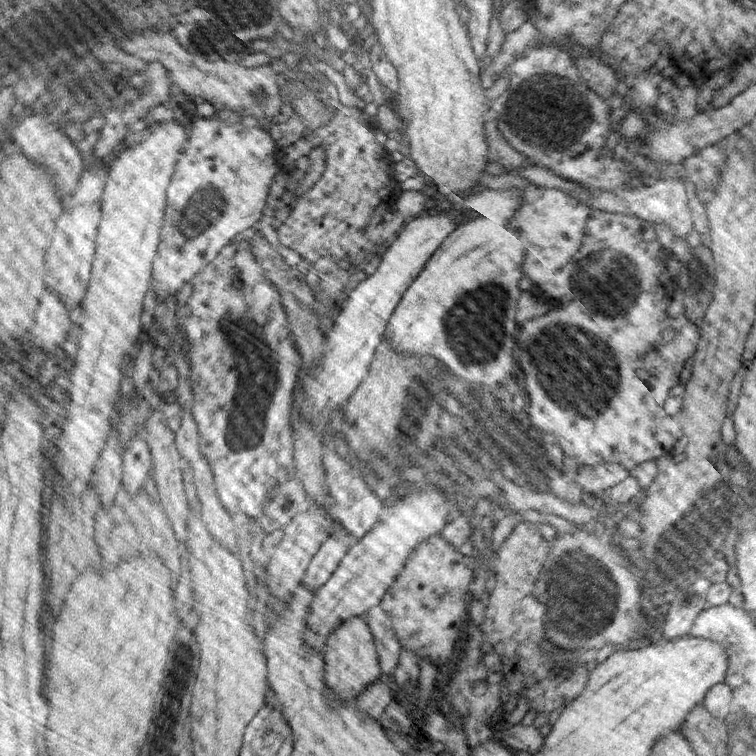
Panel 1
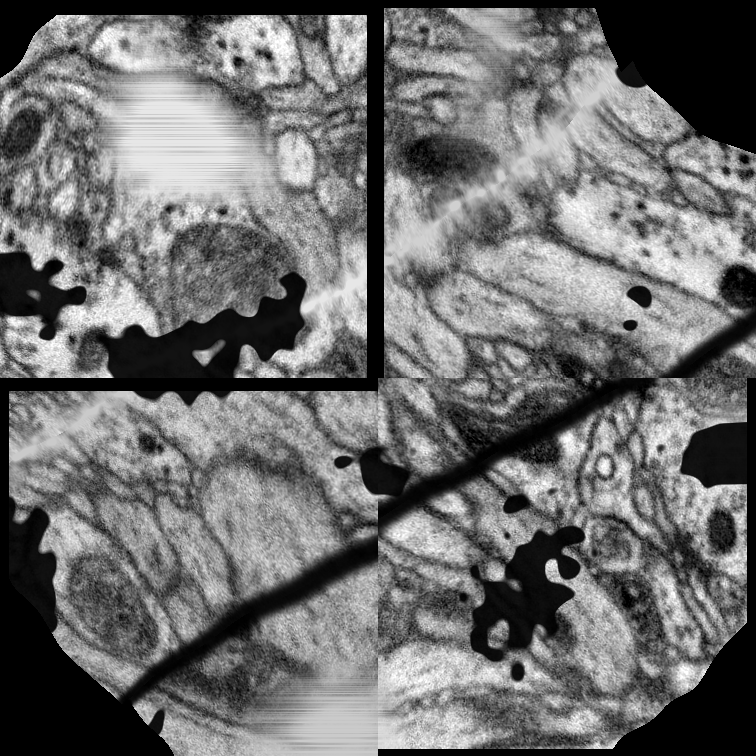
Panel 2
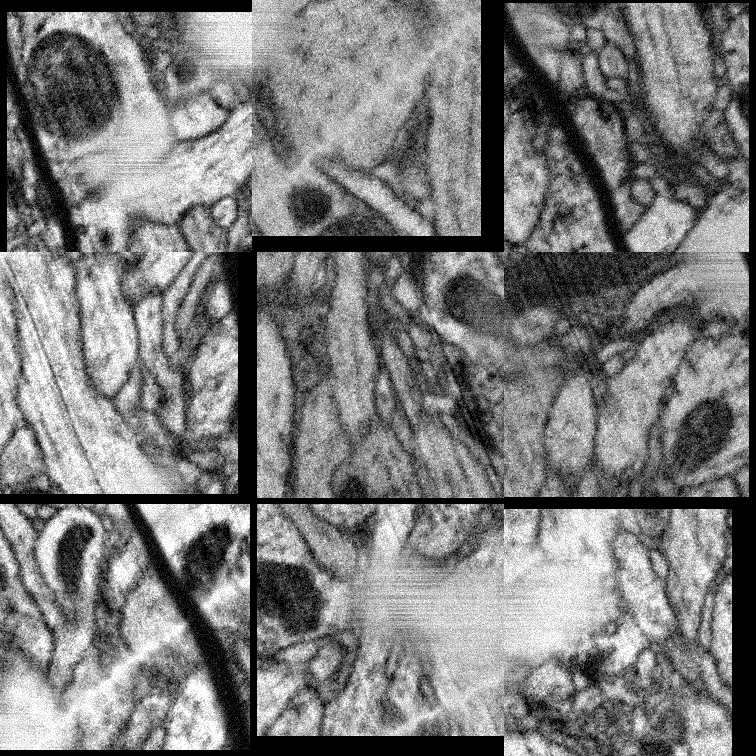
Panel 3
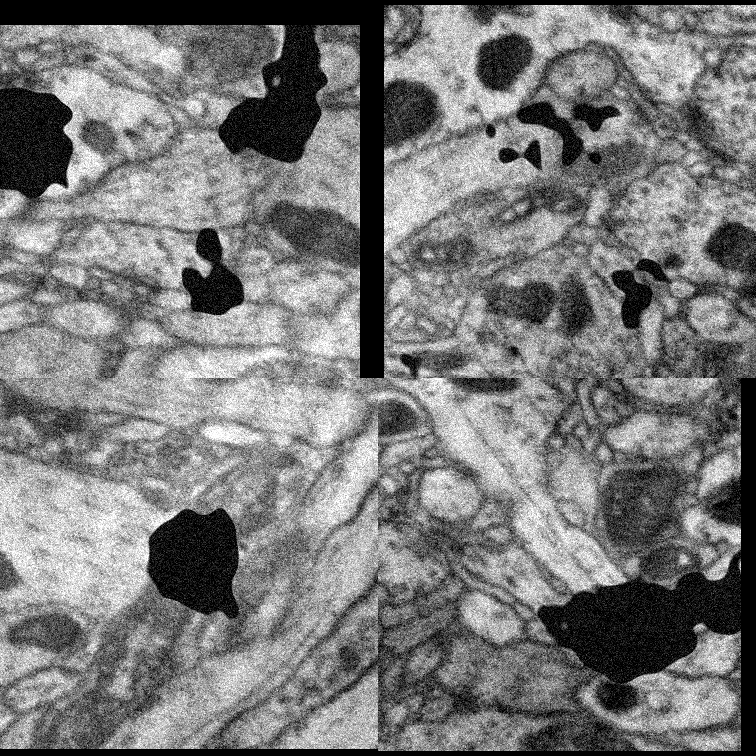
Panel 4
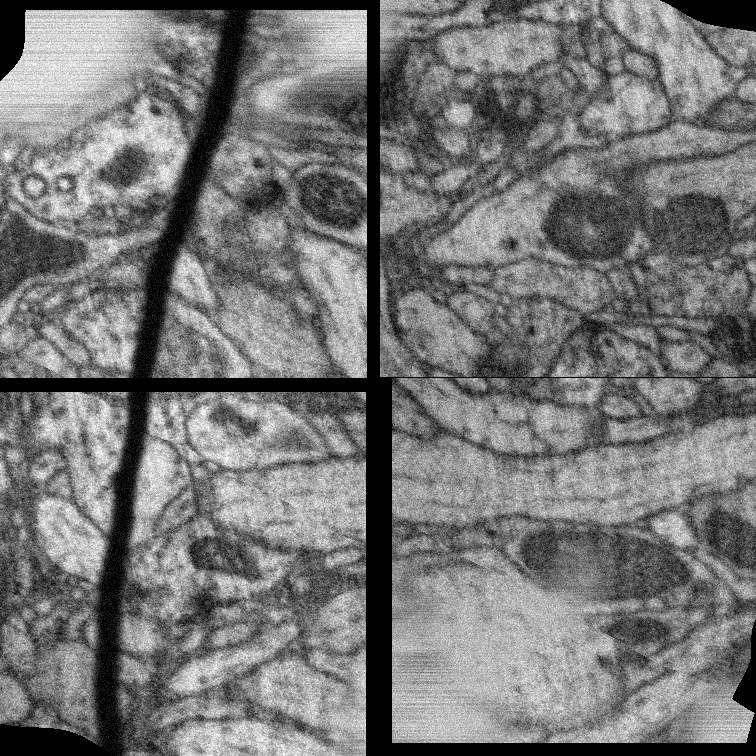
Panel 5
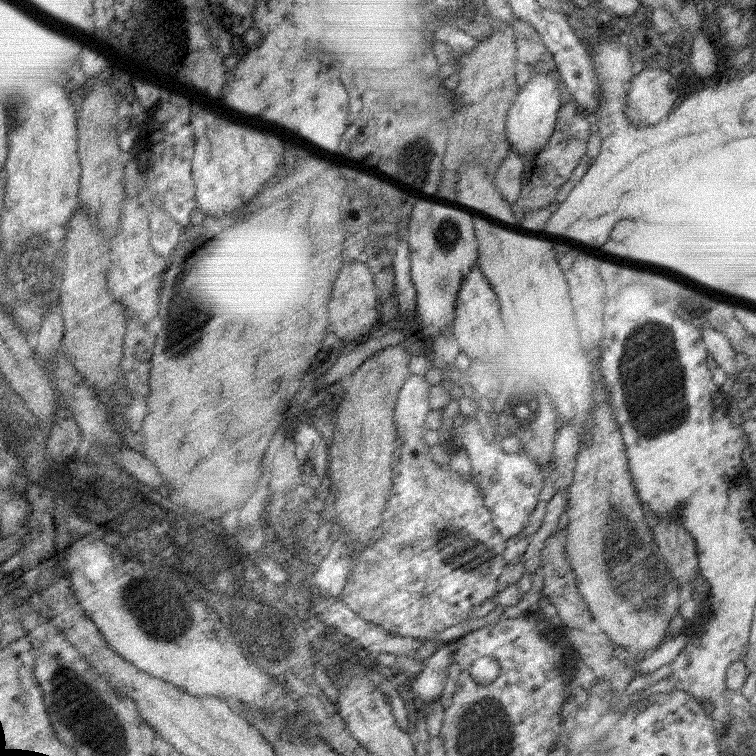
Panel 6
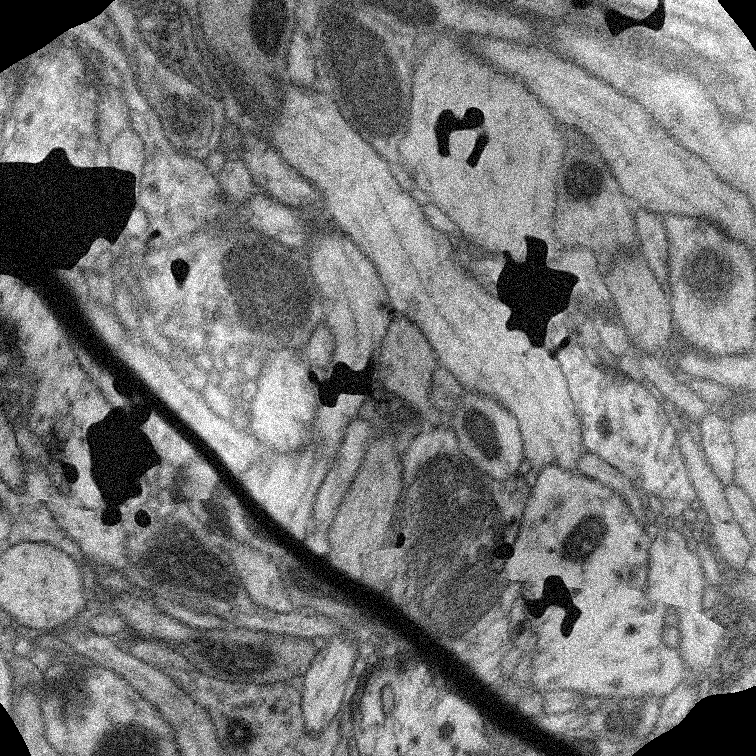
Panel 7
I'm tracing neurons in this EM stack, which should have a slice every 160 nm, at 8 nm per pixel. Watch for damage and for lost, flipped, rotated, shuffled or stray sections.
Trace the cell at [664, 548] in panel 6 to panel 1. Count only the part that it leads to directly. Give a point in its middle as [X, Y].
[709, 737]

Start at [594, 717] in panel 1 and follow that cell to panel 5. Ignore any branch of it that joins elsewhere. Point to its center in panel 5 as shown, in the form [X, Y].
[634, 3]

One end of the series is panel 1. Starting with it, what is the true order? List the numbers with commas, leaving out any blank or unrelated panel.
1, 3, 5, 7, 2, 4, 6

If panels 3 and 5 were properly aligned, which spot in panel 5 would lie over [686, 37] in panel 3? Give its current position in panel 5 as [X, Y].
[48, 220]

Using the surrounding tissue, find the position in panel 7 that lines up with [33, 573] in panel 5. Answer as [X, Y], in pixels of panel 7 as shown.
[726, 569]

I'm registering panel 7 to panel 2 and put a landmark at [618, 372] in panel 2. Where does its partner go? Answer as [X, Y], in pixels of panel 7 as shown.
[143, 367]

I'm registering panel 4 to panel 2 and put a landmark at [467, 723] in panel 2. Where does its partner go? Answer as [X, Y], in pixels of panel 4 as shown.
[353, 569]

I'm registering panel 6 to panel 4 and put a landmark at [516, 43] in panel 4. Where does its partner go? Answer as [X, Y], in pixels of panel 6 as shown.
[707, 518]

